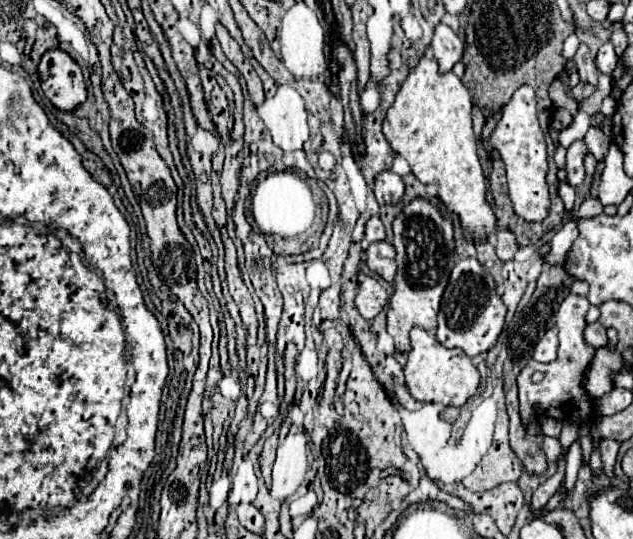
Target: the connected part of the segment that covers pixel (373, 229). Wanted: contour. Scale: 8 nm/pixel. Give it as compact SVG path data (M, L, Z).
M373 215L367 223L365 223L365 239L369 243L373 241L383 241L385 239L385 229L383 229L383 223L379 219L379 215Z

